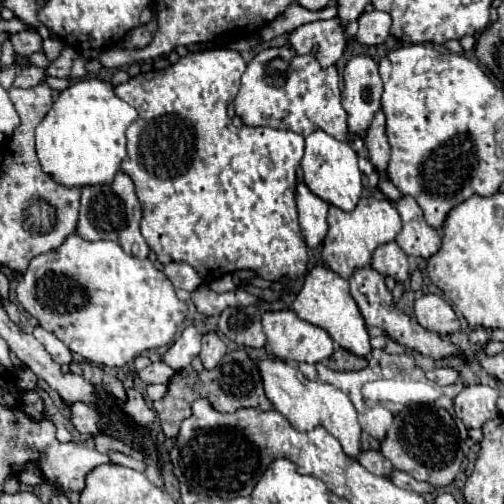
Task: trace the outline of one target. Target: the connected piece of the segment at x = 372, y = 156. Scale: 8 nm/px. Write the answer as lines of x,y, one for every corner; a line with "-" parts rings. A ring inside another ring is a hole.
379,109
367,129
365,147
369,149
369,161
375,165
379,175
385,175
385,167
389,161
389,141
385,131
385,113

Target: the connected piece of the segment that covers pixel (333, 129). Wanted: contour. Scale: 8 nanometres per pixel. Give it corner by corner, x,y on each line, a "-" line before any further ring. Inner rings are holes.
289,47
263,49
251,59
233,105
235,113
249,127
265,125
273,129
287,129
303,137
321,129
339,141
345,141
349,133
347,113
341,107
337,67
321,69
311,53
295,55

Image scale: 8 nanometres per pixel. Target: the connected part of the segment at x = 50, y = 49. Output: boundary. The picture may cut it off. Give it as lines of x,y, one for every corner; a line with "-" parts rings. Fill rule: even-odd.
47,37
47,39
43,39
43,51
45,51
45,55
47,55
49,61
55,61
55,59
61,55
63,47
65,47
63,41
59,41
57,37

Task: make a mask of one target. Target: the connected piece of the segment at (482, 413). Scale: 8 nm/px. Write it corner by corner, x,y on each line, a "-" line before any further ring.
487,385
465,387
455,397
455,415
465,423
467,429
479,429
487,419
497,415
498,394

